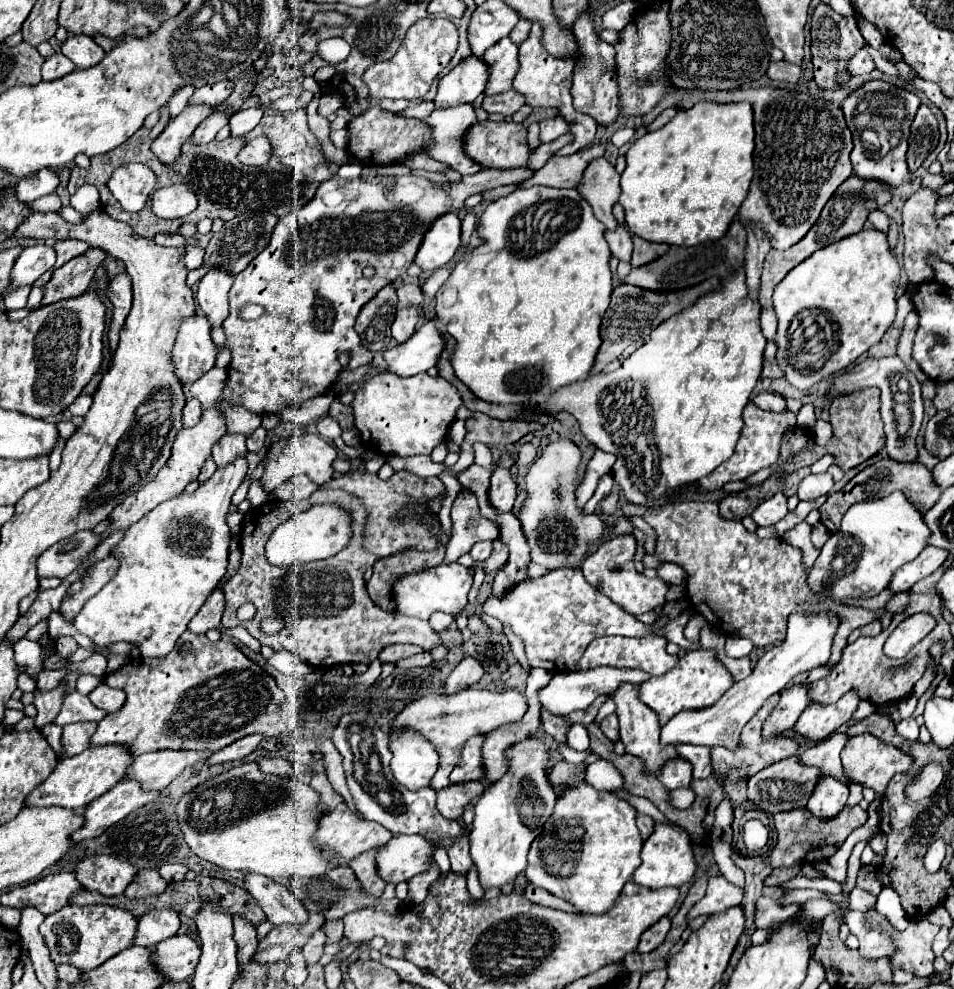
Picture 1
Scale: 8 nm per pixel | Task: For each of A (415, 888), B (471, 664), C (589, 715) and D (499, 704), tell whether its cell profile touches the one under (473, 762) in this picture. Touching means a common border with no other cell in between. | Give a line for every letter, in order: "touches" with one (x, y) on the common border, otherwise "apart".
A: apart
B: apart
C: apart
D: touches (461, 753)

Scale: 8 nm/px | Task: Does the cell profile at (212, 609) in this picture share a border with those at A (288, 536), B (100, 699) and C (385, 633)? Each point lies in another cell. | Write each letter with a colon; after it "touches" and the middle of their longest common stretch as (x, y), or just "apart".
A: apart
B: apart
C: touches (224, 607)

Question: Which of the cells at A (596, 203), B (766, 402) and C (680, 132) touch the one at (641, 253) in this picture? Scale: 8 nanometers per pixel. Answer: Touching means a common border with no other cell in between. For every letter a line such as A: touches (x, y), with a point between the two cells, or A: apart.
A: apart
B: apart
C: touches (650, 241)

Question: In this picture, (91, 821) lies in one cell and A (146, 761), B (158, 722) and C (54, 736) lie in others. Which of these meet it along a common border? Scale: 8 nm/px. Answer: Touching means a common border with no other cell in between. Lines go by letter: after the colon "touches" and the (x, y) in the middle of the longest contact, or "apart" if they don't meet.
A: touches (142, 786)
B: apart
C: apart

